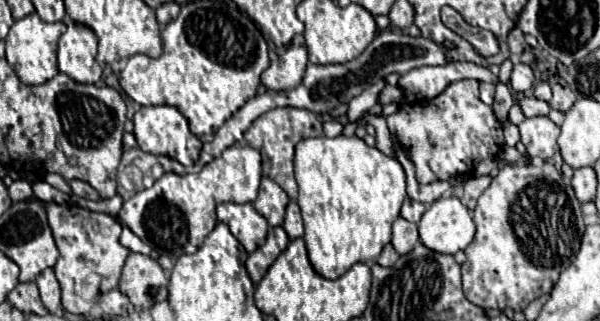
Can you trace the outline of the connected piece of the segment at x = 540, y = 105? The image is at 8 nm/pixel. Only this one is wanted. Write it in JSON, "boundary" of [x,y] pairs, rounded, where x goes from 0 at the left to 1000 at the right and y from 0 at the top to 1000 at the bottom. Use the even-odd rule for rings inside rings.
{"boundary":[[[872,299],[865,312],[865,330],[875,355],[875,368],[888,368],[888,361],[912,361],[915,355],[915,324],[905,312],[895,312],[888,299]]]}

